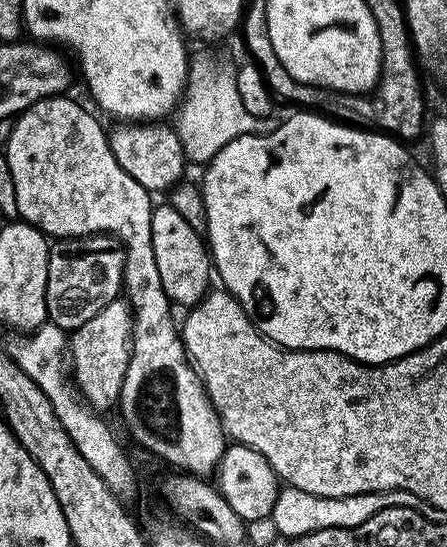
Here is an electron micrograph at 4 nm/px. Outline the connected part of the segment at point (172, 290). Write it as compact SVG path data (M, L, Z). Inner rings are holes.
M168 203L156 204L152 208L151 222L153 223L153 255L157 258L157 272L161 274L161 287L165 287L165 295L176 306L196 305L198 301L207 296L212 288L211 277L213 281L213 262L204 235L198 234L193 227L189 227L184 216Z

